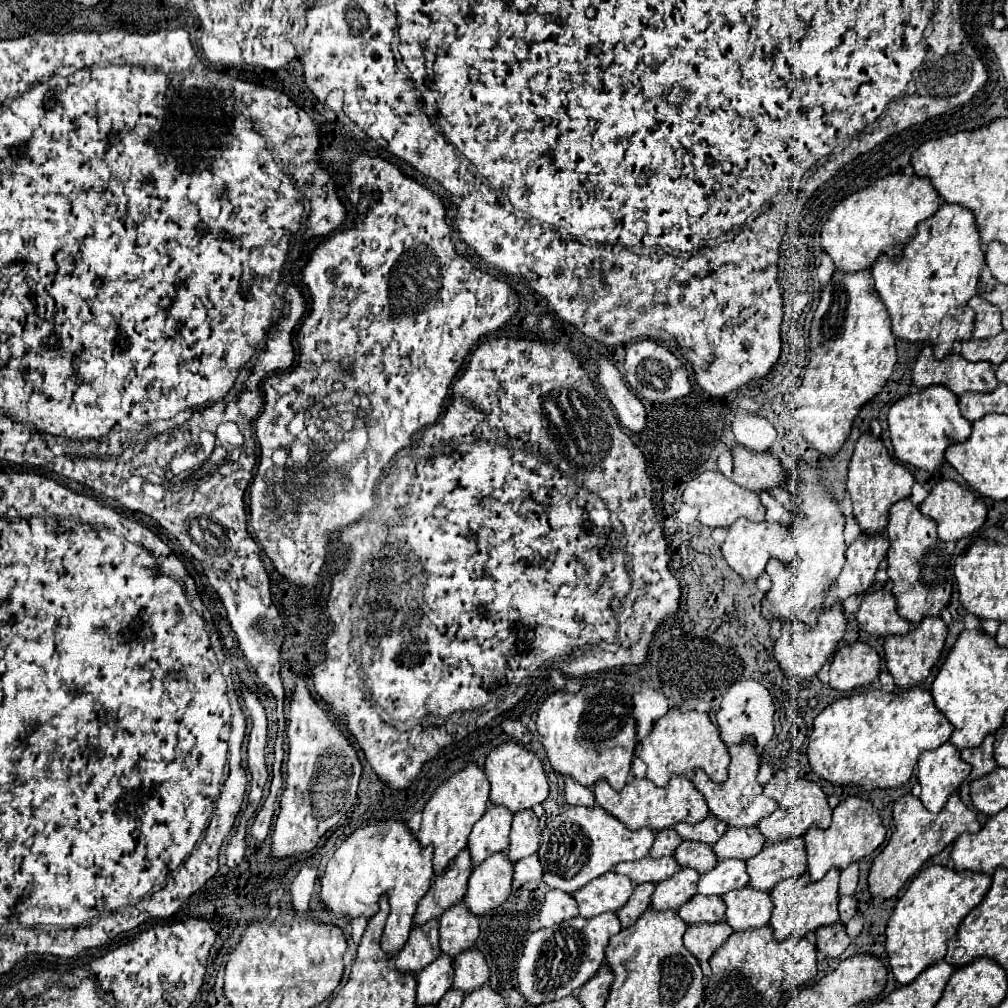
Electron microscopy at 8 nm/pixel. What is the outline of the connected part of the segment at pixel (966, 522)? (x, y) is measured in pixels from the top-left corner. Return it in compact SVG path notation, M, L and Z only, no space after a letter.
M940 481L938 485L934 485L928 499L920 505L920 511L936 521L938 537L942 541L958 541L962 537L972 535L978 527L984 525L986 515L988 515L988 509L986 509L986 503L982 501L982 497L974 495L970 489L966 489L954 481Z

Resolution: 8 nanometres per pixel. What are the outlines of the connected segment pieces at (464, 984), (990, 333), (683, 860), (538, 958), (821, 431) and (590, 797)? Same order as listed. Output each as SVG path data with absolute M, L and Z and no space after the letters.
M470 949L460 953L454 959L454 985L452 989L458 989L462 993L472 993L474 989L488 983L490 969L486 965L484 955L478 949Z
M974 295L968 301L968 305L976 311L976 327L972 331L972 337L986 339L986 337L994 337L1002 331L1000 309L996 309L996 305L990 305L980 295Z
M682 841L682 845L676 849L674 859L680 867L696 869L700 875L708 873L716 867L716 855L712 853L710 845L698 845L696 841Z
M602 913L592 919L574 917L560 925L534 931L528 937L524 953L518 961L518 991L532 1007L572 995L598 973L604 961L606 945L610 937L620 933L620 929L622 927L616 913Z
M872 271L834 273L814 311L806 377L790 401L798 431L820 455L834 457L842 449L858 407L864 407L884 389L896 365L894 343L888 313L874 289Z
M564 777L566 781L566 801L568 805L582 805L582 807L594 807L594 793L588 787L578 785L576 781L572 781L572 777Z

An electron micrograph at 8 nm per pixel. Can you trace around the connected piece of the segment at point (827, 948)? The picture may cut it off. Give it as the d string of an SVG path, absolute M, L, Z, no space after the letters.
M842 923L832 927L820 927L816 931L816 949L822 951L824 957L840 957L848 945L850 937L846 935Z

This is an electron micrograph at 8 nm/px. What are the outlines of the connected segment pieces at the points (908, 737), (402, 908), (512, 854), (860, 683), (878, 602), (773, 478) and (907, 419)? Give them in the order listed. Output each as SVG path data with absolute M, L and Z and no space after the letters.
M920 687L908 689L904 693L884 693L884 691L868 689L852 697L834 701L814 719L812 735L808 739L808 763L820 779L832 785L842 787L842 783L854 783L854 787L864 787L864 789L868 787L894 789L910 781L920 753L944 745L950 739L950 735L952 735L952 725L936 709L934 699L928 691Z
M384 821L378 825L356 829L336 849L336 853L324 869L324 875L320 877L320 901L326 907L326 911L332 913L336 919L350 923L358 917L370 919L380 909L380 897L386 895L390 903L390 915L380 945L384 953L388 953L388 957L394 957L400 951L400 945L408 941L412 917L416 913L420 899L430 887L432 877L432 849L422 847L404 823Z
M522 811L514 815L512 829L510 829L510 847L508 859L512 863L534 855L540 847L540 833L538 833L538 819L534 811Z
M852 643L842 647L830 665L830 687L838 691L852 691L870 685L880 673L880 655L866 643Z
M880 589L862 597L856 621L862 631L874 637L904 635L910 631L910 623L896 611L896 597L888 589Z
M740 445L732 449L734 473L732 481L748 491L762 493L788 483L788 477L778 459L770 453L752 453Z
M932 385L894 403L888 413L888 425L896 459L928 473L936 473L942 467L948 445L954 441L966 441L970 437L970 423L962 417L956 395L948 393L948 389L942 385Z

